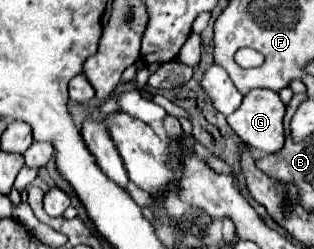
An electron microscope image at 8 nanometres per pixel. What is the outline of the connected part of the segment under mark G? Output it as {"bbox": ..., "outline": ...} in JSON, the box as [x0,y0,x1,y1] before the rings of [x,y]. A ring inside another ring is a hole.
{"bbox":[228,88,284,154],"outline":[[[256,88],[252,92],[248,92],[240,104],[240,108],[236,112],[232,112],[228,116],[228,124],[232,126],[232,130],[252,148],[258,148],[266,154],[278,152],[284,146],[284,104],[278,96],[278,92],[268,90],[268,88]]]}

